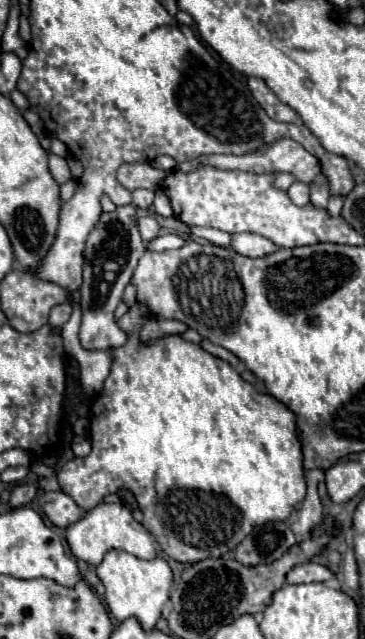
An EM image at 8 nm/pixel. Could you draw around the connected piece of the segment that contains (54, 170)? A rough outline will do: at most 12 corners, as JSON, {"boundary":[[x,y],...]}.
{"boundary":[[50,155],[48,167],[60,185],[72,179],[64,157]]}

